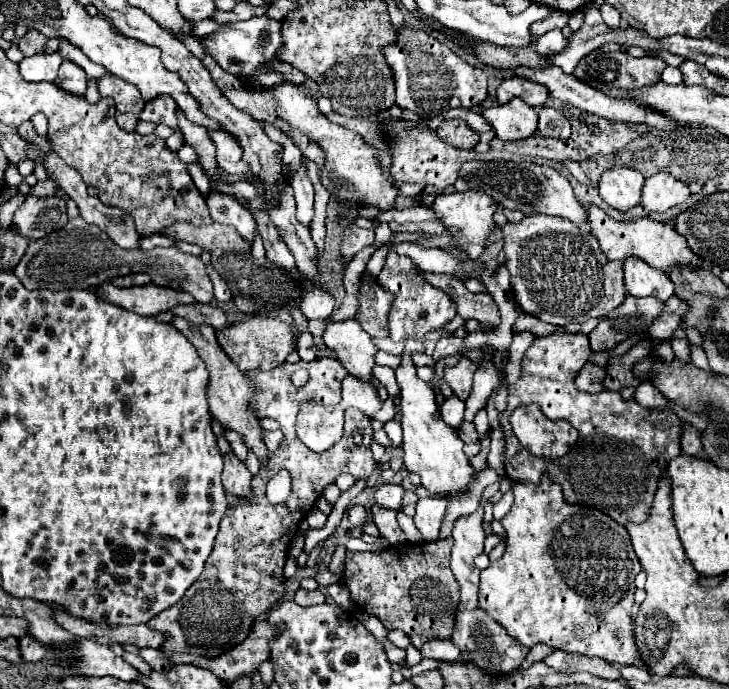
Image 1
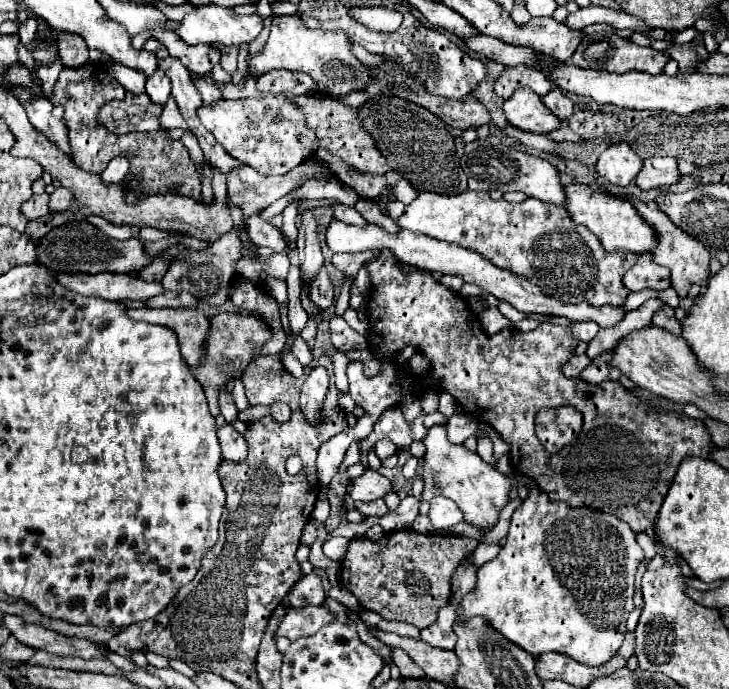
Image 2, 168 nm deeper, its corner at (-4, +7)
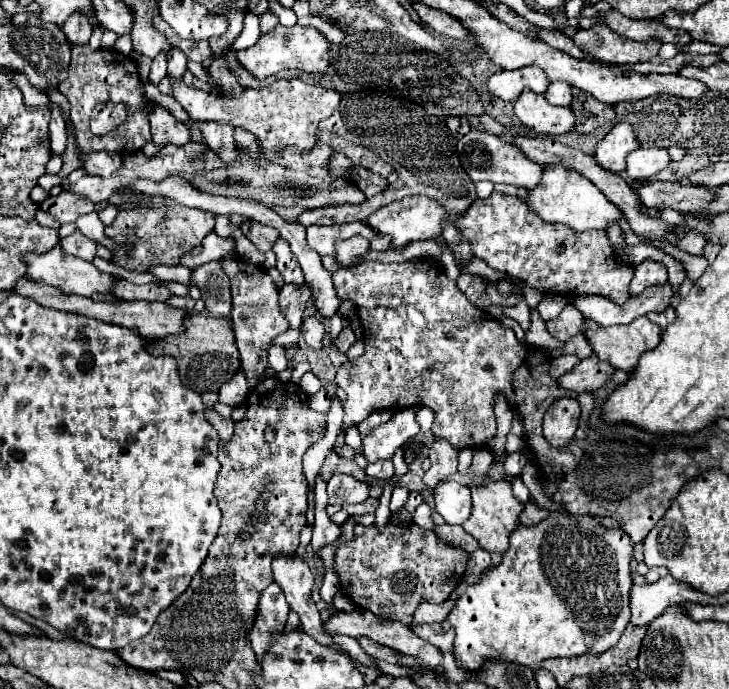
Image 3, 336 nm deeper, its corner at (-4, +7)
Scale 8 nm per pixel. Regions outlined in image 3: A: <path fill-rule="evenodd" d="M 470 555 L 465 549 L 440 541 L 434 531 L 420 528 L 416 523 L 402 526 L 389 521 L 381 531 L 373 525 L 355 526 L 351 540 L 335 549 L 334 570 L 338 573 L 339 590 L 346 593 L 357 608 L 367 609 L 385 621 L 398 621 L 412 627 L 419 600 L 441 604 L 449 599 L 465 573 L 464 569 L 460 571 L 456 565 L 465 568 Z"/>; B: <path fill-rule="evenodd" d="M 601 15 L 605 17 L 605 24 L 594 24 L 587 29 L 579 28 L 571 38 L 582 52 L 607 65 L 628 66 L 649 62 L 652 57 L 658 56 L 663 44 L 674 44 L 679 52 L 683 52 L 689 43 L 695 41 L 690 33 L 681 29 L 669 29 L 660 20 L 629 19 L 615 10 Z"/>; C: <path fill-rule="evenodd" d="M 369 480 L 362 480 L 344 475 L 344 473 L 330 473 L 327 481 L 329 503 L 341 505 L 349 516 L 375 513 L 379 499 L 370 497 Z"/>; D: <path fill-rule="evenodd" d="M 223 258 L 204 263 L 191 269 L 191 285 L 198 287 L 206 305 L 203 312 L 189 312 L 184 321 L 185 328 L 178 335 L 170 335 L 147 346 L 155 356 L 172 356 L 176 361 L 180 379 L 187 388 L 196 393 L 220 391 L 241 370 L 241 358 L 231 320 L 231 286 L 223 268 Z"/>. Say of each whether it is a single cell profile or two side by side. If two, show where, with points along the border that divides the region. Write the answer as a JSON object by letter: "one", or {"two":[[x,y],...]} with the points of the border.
{"A":"one","B":{"two":[[605,24],[627,38],[638,41],[654,39],[662,44]]},"C":{"two":[[369,497],[361,502],[344,503],[341,506]]},"D":{"two":[[203,311],[215,316],[230,318]]}}

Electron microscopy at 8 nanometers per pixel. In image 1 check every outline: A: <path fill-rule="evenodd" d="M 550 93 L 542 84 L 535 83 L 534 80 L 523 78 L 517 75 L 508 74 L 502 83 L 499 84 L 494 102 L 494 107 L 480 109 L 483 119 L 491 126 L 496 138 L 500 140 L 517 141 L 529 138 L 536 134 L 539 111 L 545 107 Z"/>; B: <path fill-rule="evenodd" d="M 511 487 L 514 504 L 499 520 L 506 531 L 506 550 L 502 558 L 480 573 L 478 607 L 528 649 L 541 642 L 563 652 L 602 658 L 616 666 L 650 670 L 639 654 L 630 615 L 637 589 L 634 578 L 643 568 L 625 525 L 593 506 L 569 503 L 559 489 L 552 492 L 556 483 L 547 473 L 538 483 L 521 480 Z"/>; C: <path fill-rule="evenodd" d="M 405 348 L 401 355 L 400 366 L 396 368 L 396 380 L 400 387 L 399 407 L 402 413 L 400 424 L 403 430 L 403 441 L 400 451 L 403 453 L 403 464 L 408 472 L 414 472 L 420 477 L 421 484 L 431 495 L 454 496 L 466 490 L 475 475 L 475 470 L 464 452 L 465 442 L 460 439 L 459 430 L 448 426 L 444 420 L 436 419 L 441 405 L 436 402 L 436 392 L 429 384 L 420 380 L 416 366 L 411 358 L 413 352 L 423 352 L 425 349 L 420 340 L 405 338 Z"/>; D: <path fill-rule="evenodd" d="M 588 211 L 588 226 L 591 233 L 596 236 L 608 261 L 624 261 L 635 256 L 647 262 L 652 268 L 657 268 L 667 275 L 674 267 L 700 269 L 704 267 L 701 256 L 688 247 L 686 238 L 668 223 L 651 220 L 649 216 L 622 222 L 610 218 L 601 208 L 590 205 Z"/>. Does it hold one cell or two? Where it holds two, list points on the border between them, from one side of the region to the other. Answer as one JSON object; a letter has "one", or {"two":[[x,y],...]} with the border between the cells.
{"A":{"two":[[496,104],[506,103],[513,96],[516,96],[537,110]]},"B":"one","C":"one","D":"one"}

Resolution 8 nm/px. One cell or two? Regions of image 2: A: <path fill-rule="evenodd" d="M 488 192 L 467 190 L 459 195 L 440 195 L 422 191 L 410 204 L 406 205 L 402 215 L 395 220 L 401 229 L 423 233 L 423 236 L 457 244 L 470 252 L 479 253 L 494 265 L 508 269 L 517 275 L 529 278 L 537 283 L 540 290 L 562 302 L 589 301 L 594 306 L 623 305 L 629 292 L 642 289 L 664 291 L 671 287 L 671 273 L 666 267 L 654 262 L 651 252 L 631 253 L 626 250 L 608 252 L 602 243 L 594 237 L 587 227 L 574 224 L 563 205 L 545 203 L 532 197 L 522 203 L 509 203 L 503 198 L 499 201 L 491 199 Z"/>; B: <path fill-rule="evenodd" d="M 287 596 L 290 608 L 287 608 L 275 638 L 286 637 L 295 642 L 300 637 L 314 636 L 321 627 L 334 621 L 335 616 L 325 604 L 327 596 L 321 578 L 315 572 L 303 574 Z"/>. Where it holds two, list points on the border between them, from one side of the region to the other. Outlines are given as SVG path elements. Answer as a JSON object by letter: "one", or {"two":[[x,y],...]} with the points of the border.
{"A":{"two":[[639,254],[632,266],[622,277],[622,282],[628,292]]},"B":{"two":[[324,604],[307,606],[290,608]]}}

